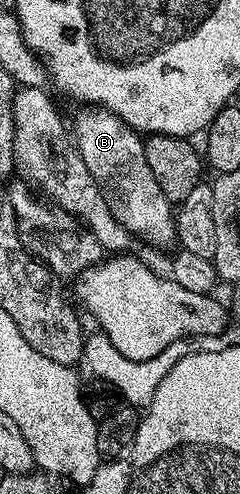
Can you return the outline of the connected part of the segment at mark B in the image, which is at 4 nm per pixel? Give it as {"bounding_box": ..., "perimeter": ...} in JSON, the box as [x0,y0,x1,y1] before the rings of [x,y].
{"bounding_box":[73,109,176,247],"perimeter":[[[87,109],[73,127],[73,139],[77,153],[92,169],[99,167],[98,174],[110,185],[118,185],[125,194],[124,208],[117,212],[119,222],[131,232],[132,236],[144,239],[155,247],[167,247],[176,242],[176,212],[172,200],[157,185],[149,161],[145,161],[144,136],[134,131],[125,121],[118,119],[111,111]]]}

